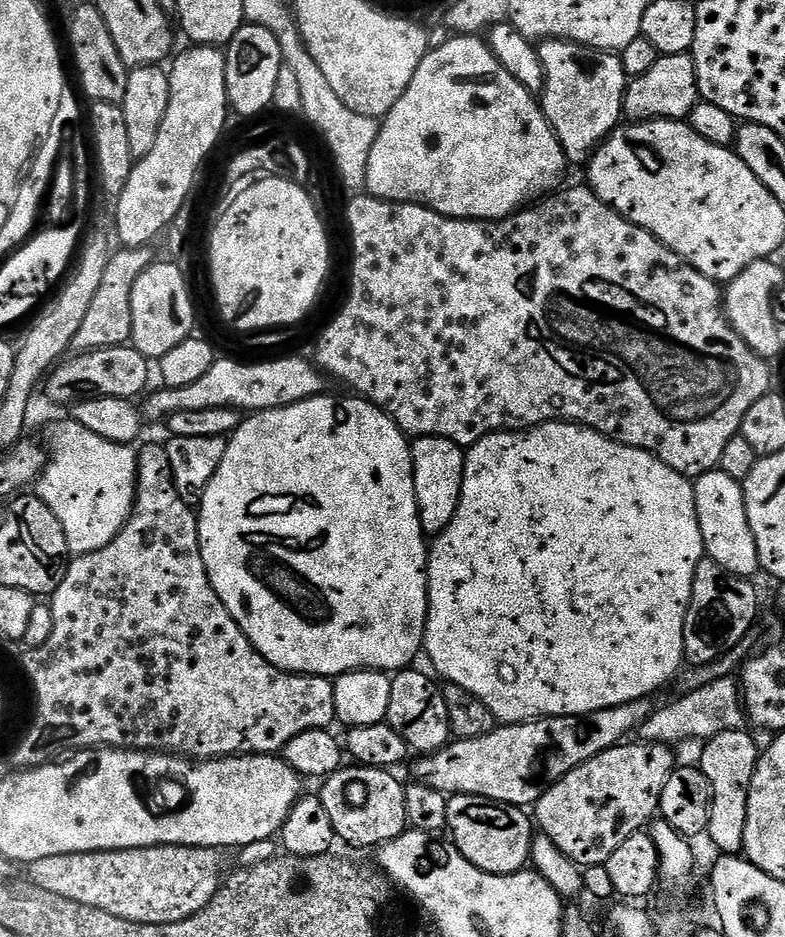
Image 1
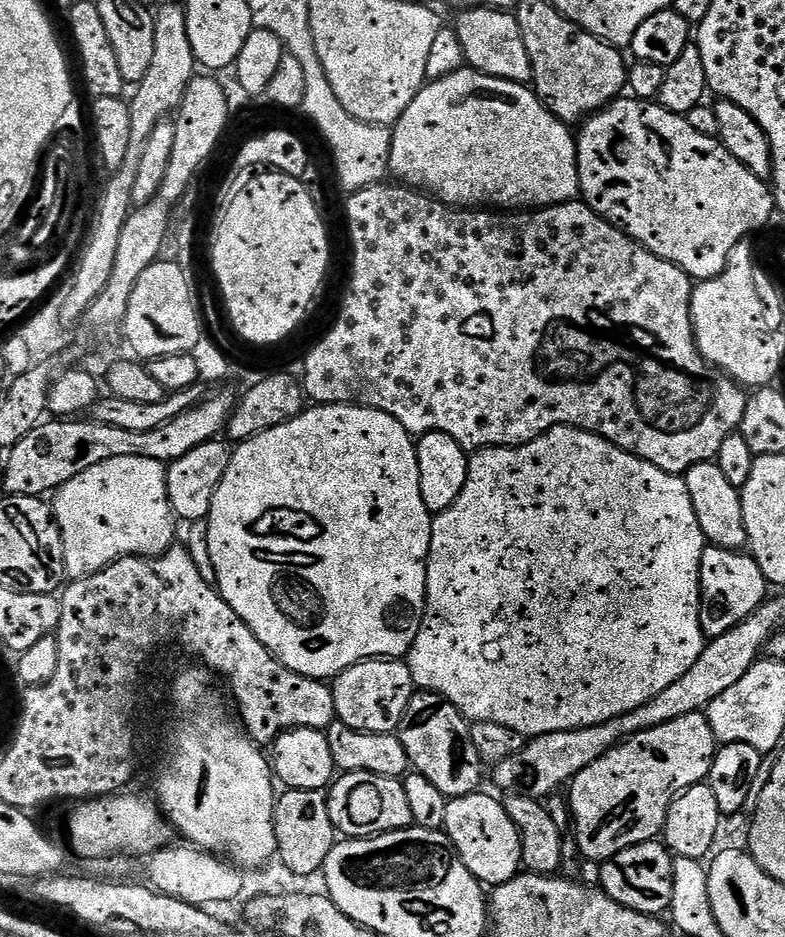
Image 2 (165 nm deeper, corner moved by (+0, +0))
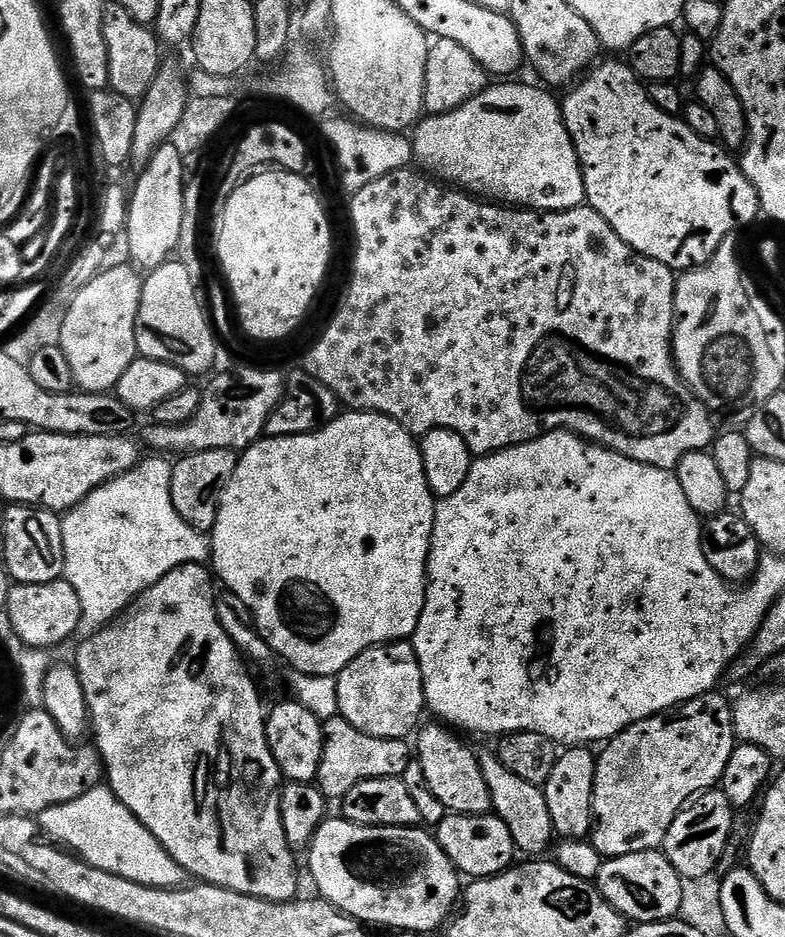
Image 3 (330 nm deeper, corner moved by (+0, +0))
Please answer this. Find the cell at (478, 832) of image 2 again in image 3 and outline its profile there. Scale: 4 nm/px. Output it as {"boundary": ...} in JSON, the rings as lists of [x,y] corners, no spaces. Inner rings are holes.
{"boundary":[[[495,814],[482,816],[445,815],[441,824],[435,825],[434,835],[444,853],[450,858],[450,862],[455,866],[457,873],[463,874],[465,877],[468,875],[468,878],[498,876],[502,872],[507,872],[514,864],[512,856],[517,855],[516,843],[514,838],[510,838],[510,830],[506,830],[506,822],[502,822],[502,818],[498,818]]]}

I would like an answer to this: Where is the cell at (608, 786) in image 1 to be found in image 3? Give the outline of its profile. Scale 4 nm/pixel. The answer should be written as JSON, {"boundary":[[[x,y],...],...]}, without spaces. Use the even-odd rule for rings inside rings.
{"boundary":[[[713,690],[696,700],[687,700],[668,712],[662,712],[659,716],[651,716],[637,724],[631,724],[626,730],[619,732],[603,745],[604,753],[601,751],[596,757],[596,773],[594,774],[594,802],[592,803],[592,845],[600,851],[601,857],[611,858],[613,856],[625,856],[626,854],[638,854],[639,852],[650,852],[659,849],[663,845],[666,834],[670,830],[670,822],[693,798],[715,789],[719,785],[726,770],[726,762],[730,762],[730,754],[736,749],[738,737],[736,728],[732,724],[732,704],[724,696],[719,696],[719,691]]]}

